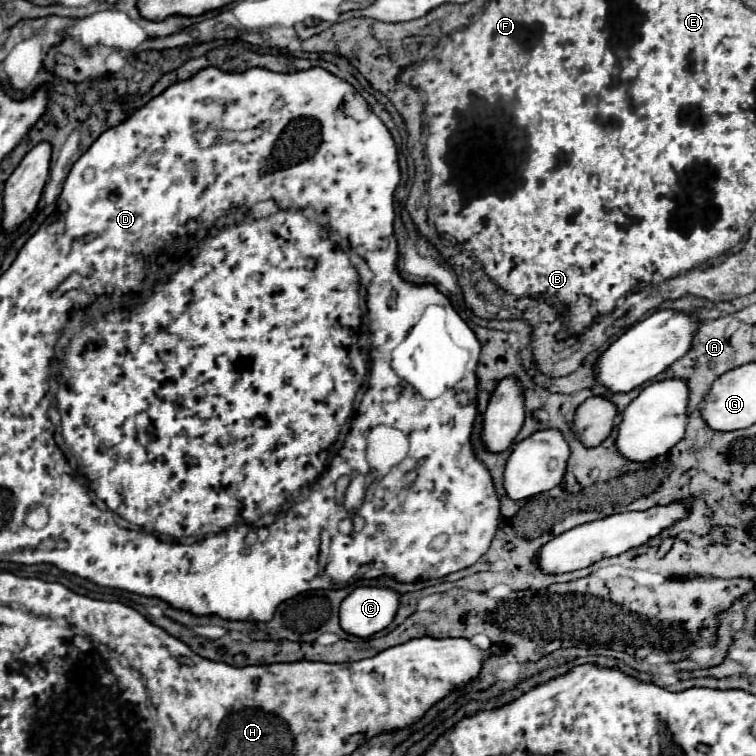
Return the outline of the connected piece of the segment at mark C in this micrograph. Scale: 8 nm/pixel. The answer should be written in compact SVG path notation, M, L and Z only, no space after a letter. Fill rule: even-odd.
M357 587L339 609L341 627L355 637L371 637L383 631L395 617L399 593L383 587Z

